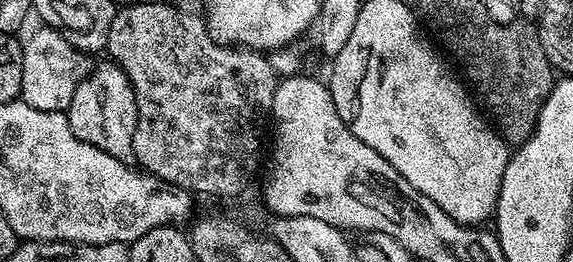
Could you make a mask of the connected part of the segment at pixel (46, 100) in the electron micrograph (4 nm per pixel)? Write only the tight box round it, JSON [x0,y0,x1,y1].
[19,26,93,112]

